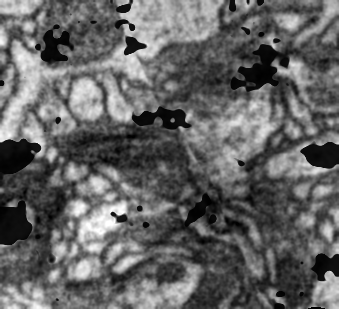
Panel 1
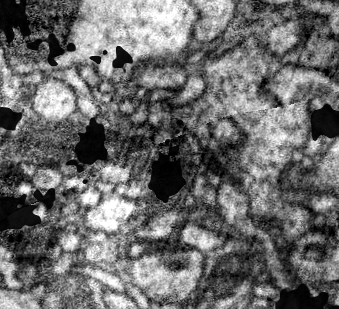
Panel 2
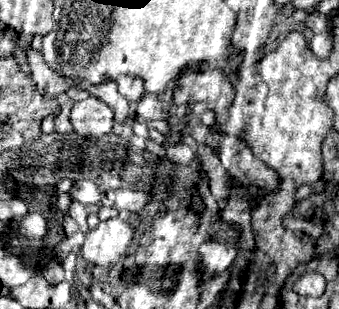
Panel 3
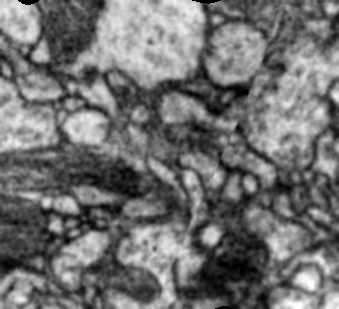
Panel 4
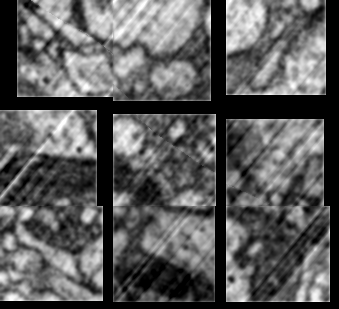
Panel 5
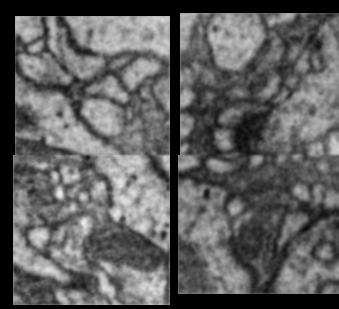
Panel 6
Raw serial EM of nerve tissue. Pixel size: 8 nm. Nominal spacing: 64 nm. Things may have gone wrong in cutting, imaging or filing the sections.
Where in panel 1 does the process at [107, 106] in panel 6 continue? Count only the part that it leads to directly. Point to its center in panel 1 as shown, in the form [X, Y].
[86, 99]

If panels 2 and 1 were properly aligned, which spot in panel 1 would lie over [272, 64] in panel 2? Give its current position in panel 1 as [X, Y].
[289, 48]

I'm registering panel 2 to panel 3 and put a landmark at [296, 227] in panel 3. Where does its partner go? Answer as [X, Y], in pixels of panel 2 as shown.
[294, 194]

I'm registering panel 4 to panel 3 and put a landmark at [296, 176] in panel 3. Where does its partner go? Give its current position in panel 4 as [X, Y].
[286, 165]

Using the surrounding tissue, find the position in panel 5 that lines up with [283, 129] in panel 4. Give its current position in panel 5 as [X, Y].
[270, 154]

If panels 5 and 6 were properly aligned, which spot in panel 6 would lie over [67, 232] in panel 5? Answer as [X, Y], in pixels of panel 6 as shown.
[43, 211]

